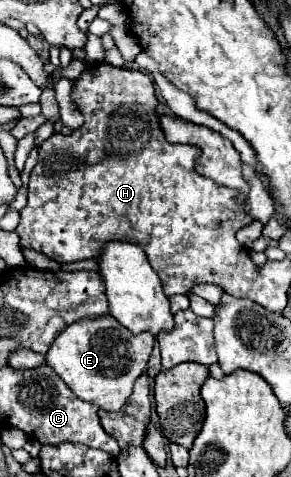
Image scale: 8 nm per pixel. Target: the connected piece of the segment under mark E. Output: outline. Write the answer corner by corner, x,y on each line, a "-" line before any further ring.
112,316
88,318
74,322
60,332
46,354
46,364
56,370
80,400
92,402
108,412
118,412
132,394
136,378
146,370
152,346
152,334
144,332
134,336

